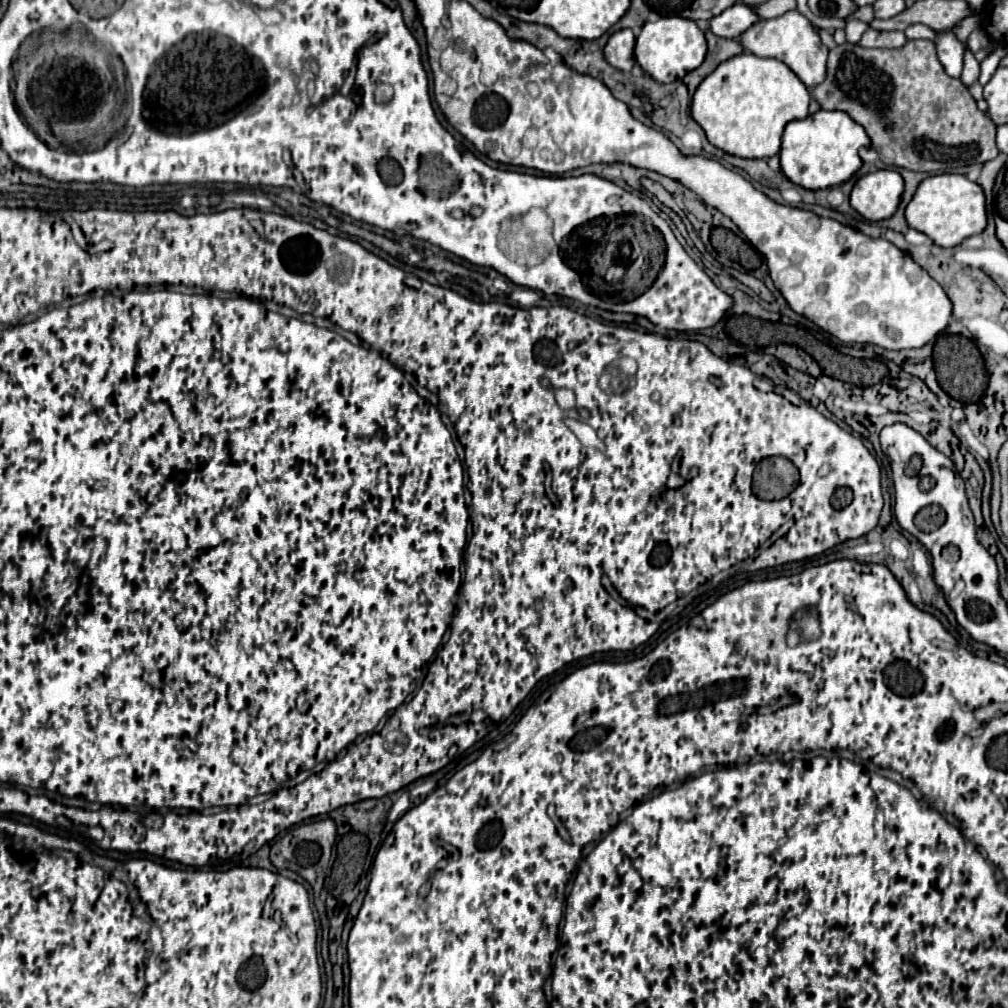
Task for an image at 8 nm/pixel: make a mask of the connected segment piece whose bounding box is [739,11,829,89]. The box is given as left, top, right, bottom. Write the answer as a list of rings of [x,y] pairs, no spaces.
[[[799,11],[785,13],[777,19],[761,19],[757,25],[753,25],[751,29],[747,29],[741,35],[739,43],[749,53],[755,53],[759,57],[773,57],[773,59],[783,61],[809,89],[817,87],[827,77],[829,49],[821,43],[819,35],[813,31],[811,21],[805,15],[801,15]]]

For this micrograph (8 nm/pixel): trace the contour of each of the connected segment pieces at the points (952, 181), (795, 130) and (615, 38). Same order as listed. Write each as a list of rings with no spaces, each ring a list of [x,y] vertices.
[[[955,173],[933,175],[919,183],[911,203],[905,209],[905,219],[909,227],[929,235],[939,247],[957,247],[967,237],[985,231],[987,227],[985,193],[981,185],[969,181],[965,175],[955,175]]]
[[[825,111],[791,121],[783,133],[781,145],[781,169],[789,181],[801,185],[805,189],[829,189],[849,181],[863,165],[859,157],[861,147],[871,147],[871,139],[861,125],[857,125],[847,113],[841,111]]]
[[[621,29],[611,35],[611,39],[605,45],[605,59],[621,71],[631,71],[635,65],[635,35],[631,29]]]

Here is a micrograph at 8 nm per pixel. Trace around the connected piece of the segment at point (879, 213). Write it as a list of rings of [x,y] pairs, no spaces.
[[[893,169],[873,171],[861,177],[851,191],[851,205],[869,221],[883,221],[895,215],[905,183]]]

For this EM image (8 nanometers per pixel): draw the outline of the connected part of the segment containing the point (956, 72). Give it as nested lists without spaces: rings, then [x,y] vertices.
[[[937,31],[937,39],[933,41],[937,59],[943,65],[949,77],[959,77],[963,71],[963,57],[966,46],[951,31]]]

